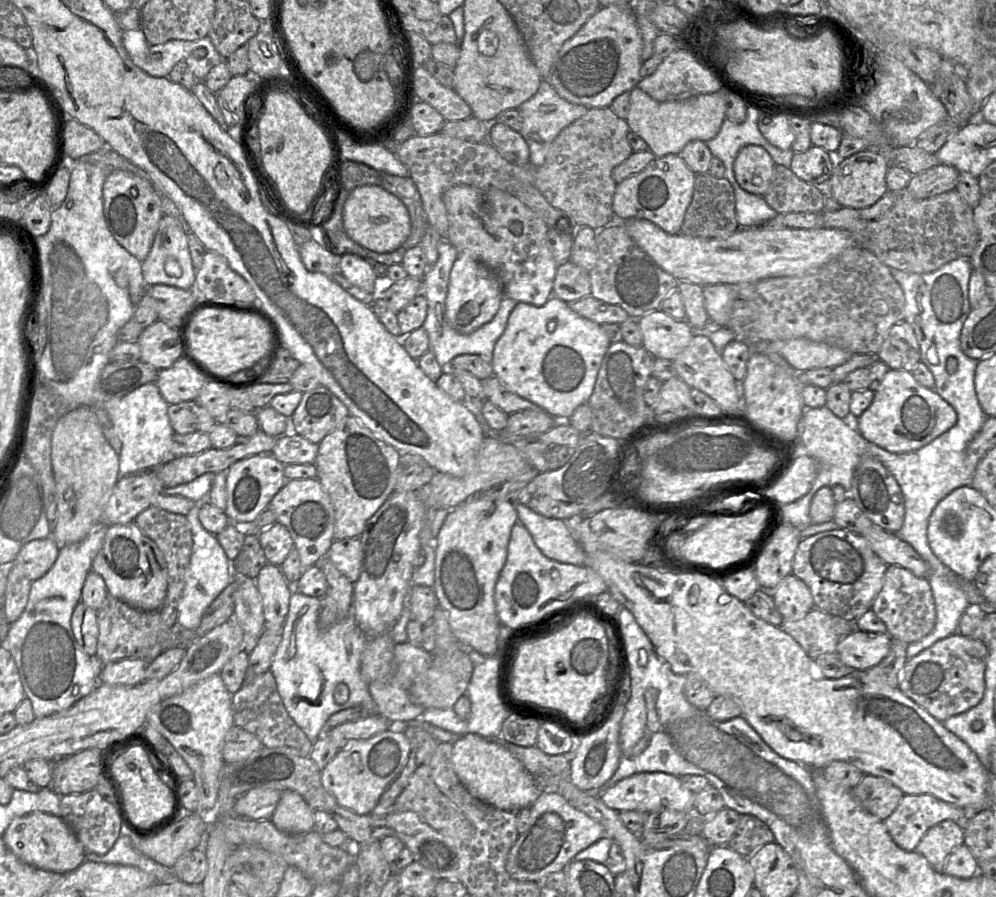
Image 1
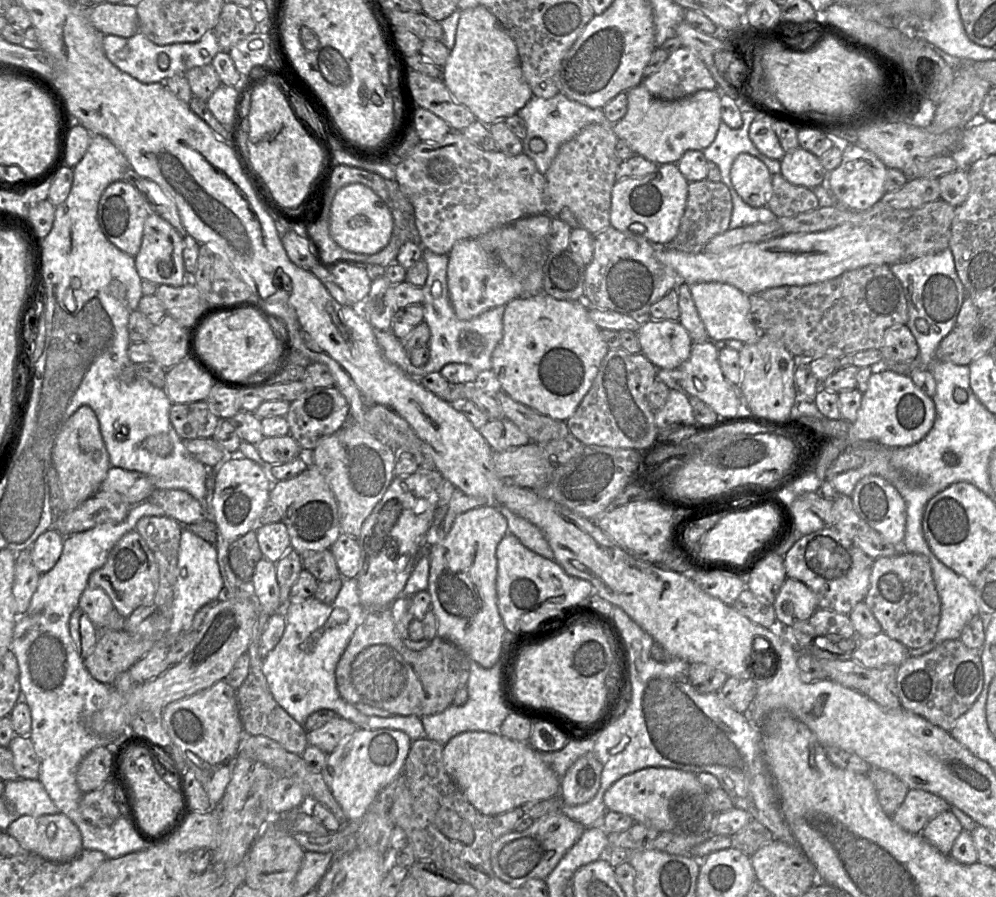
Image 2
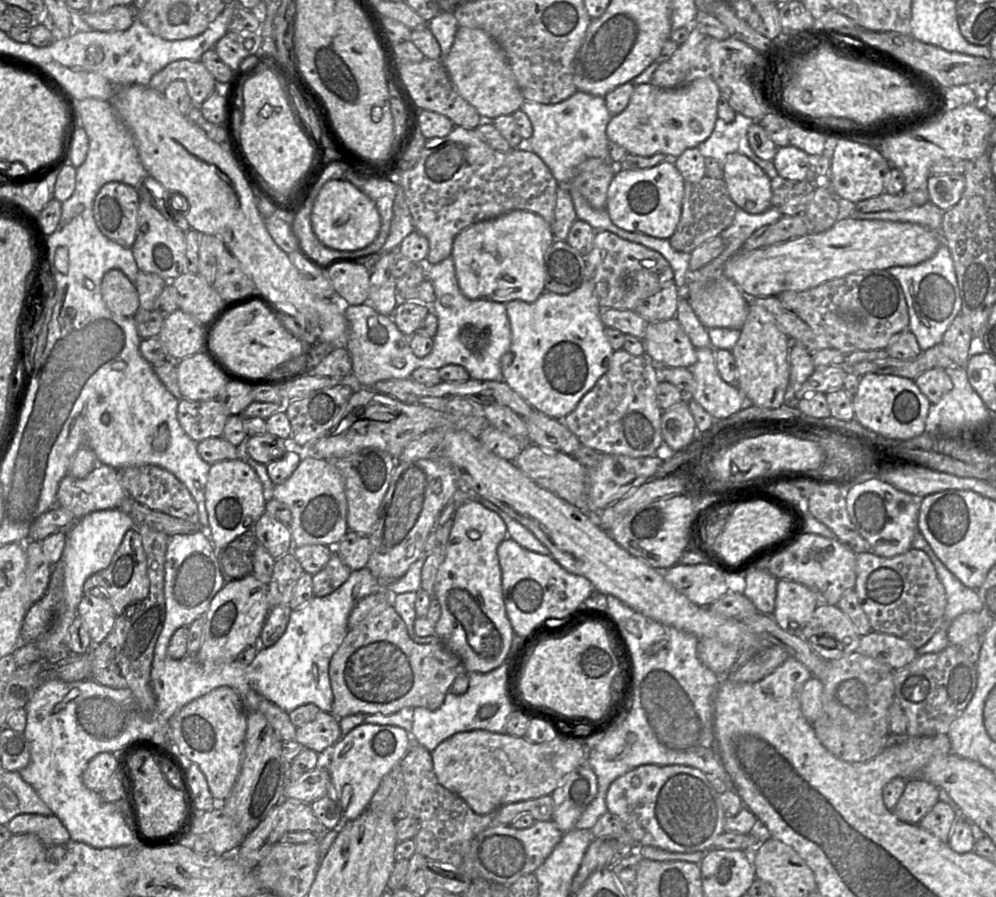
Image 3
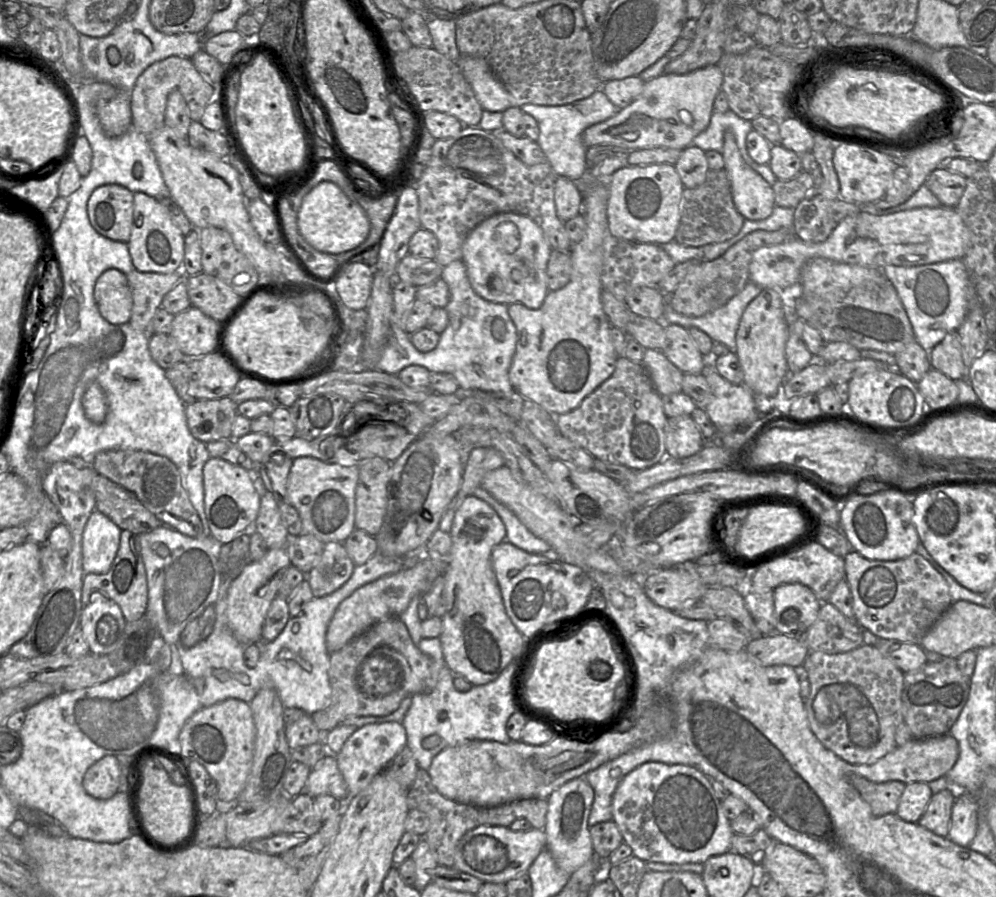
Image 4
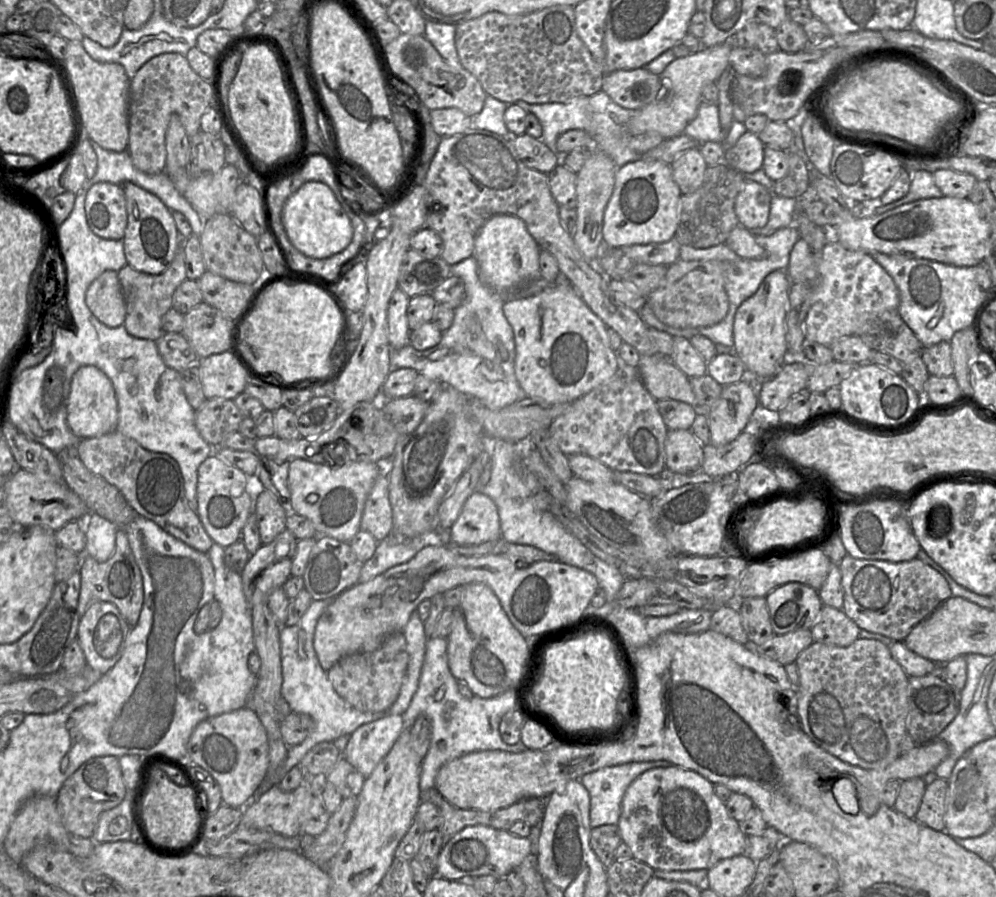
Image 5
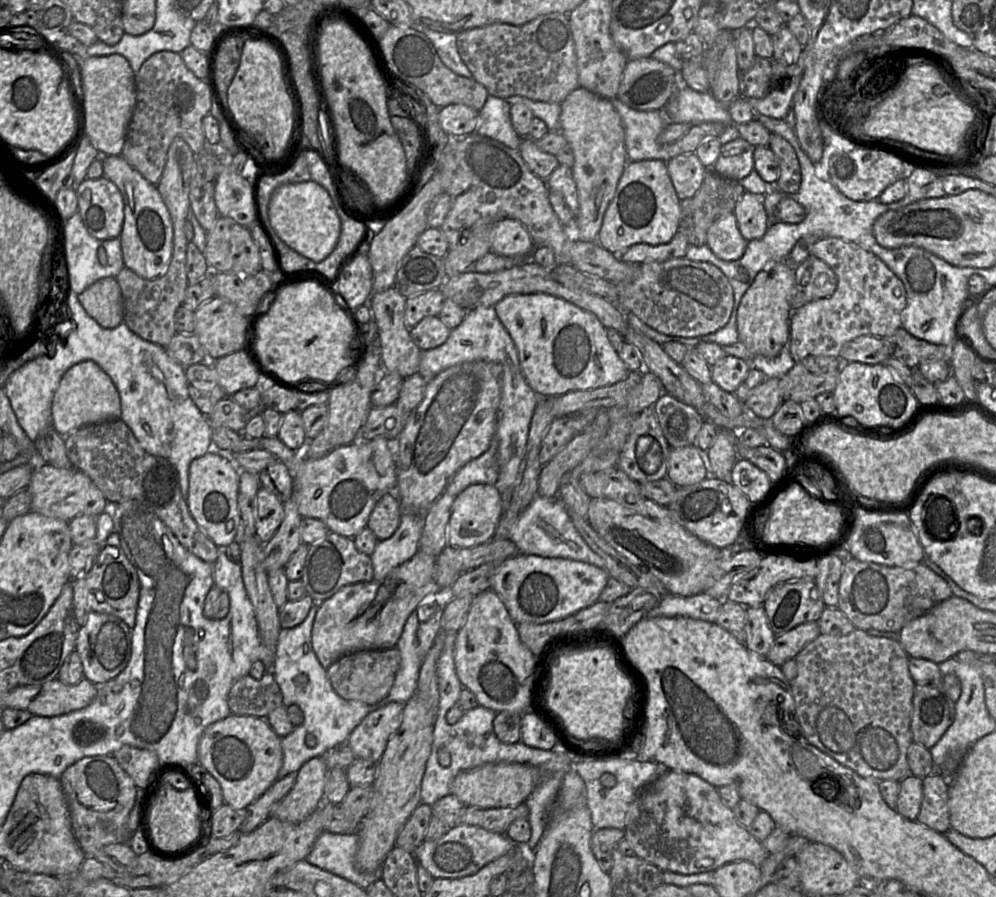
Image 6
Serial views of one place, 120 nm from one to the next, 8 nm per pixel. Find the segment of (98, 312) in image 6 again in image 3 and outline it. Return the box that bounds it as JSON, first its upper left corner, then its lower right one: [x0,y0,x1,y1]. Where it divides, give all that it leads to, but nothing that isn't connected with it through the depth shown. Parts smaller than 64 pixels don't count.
[101,269,140,317]

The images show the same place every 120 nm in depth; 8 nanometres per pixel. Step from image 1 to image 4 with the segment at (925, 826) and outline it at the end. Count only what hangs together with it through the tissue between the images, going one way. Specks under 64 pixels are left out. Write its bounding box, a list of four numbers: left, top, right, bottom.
[896,782,933,823]

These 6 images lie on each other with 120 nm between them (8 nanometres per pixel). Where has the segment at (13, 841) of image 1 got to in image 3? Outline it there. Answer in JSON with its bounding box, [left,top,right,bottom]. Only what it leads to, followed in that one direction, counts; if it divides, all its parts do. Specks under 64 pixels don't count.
[7,814,71,845]

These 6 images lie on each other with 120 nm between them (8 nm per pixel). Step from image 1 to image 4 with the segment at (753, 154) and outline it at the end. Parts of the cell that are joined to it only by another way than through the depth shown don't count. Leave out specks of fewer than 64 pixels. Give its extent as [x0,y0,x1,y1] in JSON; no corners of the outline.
[722,130,776,219]

